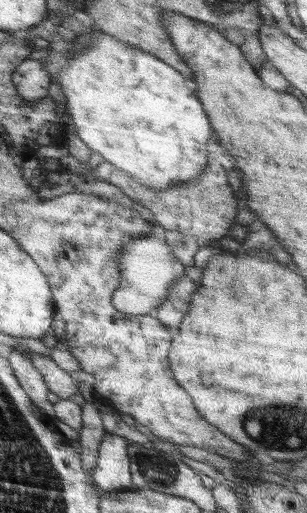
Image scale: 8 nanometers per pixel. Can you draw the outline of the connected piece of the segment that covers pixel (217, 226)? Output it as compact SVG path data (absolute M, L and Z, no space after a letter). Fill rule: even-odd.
M93 152L86 162L90 166L90 173L100 181L106 181L126 194L132 201L144 206L154 213L156 222L166 230L179 230L196 240L216 241L223 238L228 228L234 225L236 216L236 200L234 192L228 186L226 172L222 170L220 162L208 158L204 172L195 179L175 184L170 188L159 189L146 186L134 180L127 172L116 168L97 152Z

